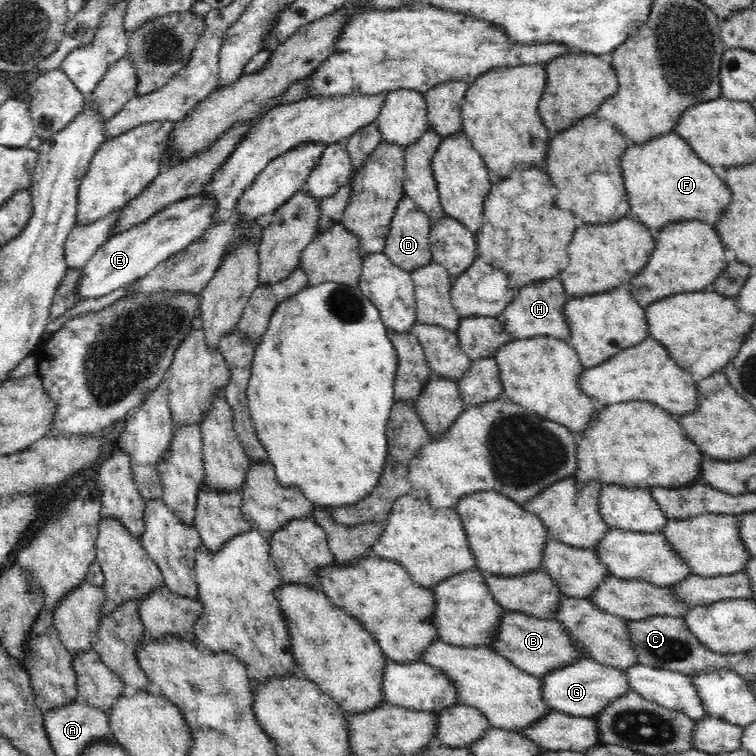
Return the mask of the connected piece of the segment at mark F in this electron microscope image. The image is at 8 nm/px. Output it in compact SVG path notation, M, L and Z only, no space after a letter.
M666 133L643 143L629 142L621 156L621 171L628 193L629 214L634 213L648 229L657 232L665 224L700 220L715 226L732 193L711 165L704 162L678 134Z

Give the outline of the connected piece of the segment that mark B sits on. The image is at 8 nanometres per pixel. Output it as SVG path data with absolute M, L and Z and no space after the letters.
M508 611L502 616L495 639L491 640L489 647L505 656L518 669L538 678L570 664L573 660L587 658L575 646L564 625L557 620L538 619L514 611Z

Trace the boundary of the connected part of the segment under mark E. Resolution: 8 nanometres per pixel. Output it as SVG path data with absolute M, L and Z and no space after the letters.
M206 195L189 197L180 203L170 204L156 216L146 222L136 224L110 238L95 252L81 268L81 277L77 284L77 296L83 300L106 296L114 290L120 290L135 280L146 276L158 264L168 260L179 250L200 238L213 223L215 215L214 199Z

